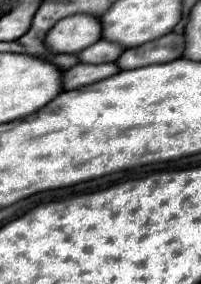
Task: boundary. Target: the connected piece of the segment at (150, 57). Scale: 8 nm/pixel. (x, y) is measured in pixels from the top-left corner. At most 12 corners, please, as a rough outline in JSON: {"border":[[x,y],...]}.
{"border":[[167,33],[125,49],[115,65],[125,69],[175,61],[183,35]]}

